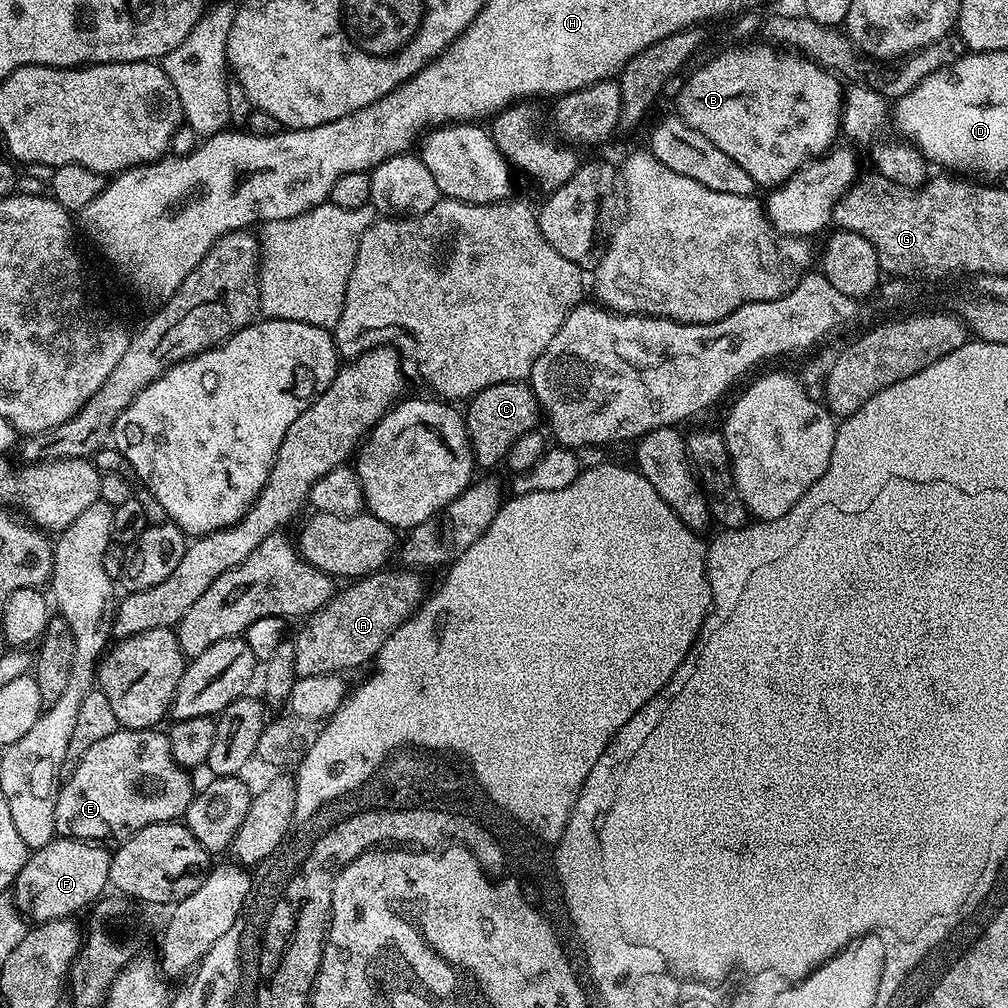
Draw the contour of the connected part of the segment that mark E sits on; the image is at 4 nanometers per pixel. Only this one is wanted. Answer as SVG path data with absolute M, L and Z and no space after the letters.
M121 728L119 732L94 742L86 754L71 769L72 776L60 785L56 803L56 831L61 837L89 842L123 842L151 824L176 822L185 815L194 788L187 771L174 762L170 742L163 731L156 728Z

